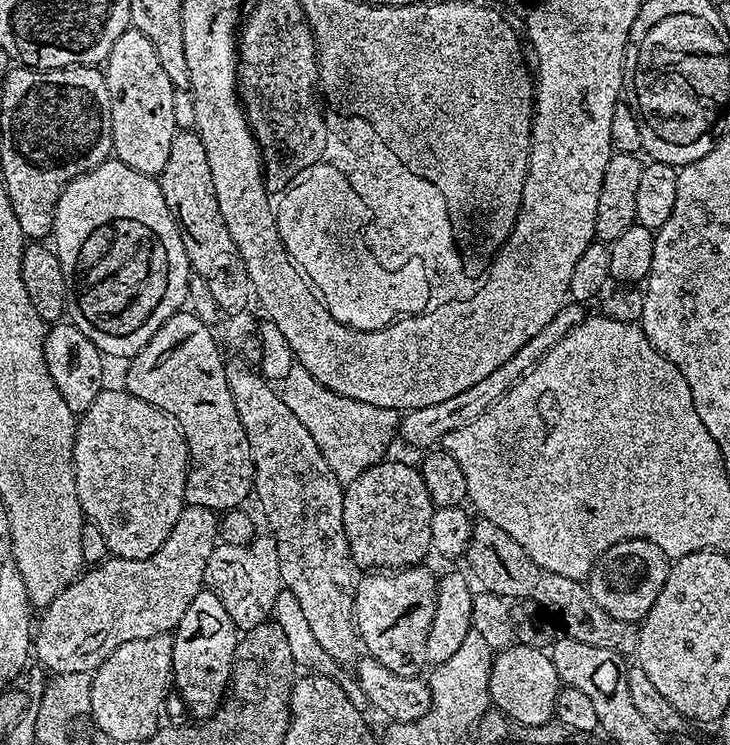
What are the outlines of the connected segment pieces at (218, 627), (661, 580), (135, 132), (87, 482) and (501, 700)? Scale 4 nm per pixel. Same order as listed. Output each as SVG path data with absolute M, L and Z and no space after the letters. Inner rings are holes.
M211 590L194 594L194 602L182 614L172 636L172 678L174 688L180 691L180 700L193 712L193 717L207 718L220 707L224 691L232 680L232 663L236 660L238 629L226 614L222 598Z
M623 540L607 548L596 559L592 573L586 577L590 598L594 598L610 618L636 624L644 620L650 606L654 606L662 586L666 586L672 566L673 561L664 553L662 546L649 540Z
M130 26L114 42L108 59L102 64L102 71L110 98L110 130L115 159L121 160L123 164L142 174L159 177L162 166L166 166L166 158L170 155L170 142L174 142L178 131L176 125L178 89L170 82L166 70L162 70L162 62L158 62L158 50L154 50L154 45L150 42L150 38L146 38L146 34Z
M105 387L98 394L98 398L94 398L94 402L90 402L90 410L79 413L76 422L76 437L72 447L72 469L74 470L76 489L78 490L78 502L90 523L98 526L98 530L102 530L102 538L106 538L106 546L112 556L121 556L131 560L150 558L150 554L157 552L162 546L162 542L166 542L166 538L170 538L170 530L174 530L178 518L184 513L186 507L184 491L186 490L189 463L188 444L184 440L184 435L180 433L177 424L165 412L150 406L150 402L142 402L142 398L130 394L123 387Z
M513 643L493 655L490 686L486 690L486 696L491 703L492 700L496 703L493 705L504 713L509 721L516 724L518 722L527 729L547 724L555 717L556 696L561 687L558 670L554 670L552 657L545 649Z

